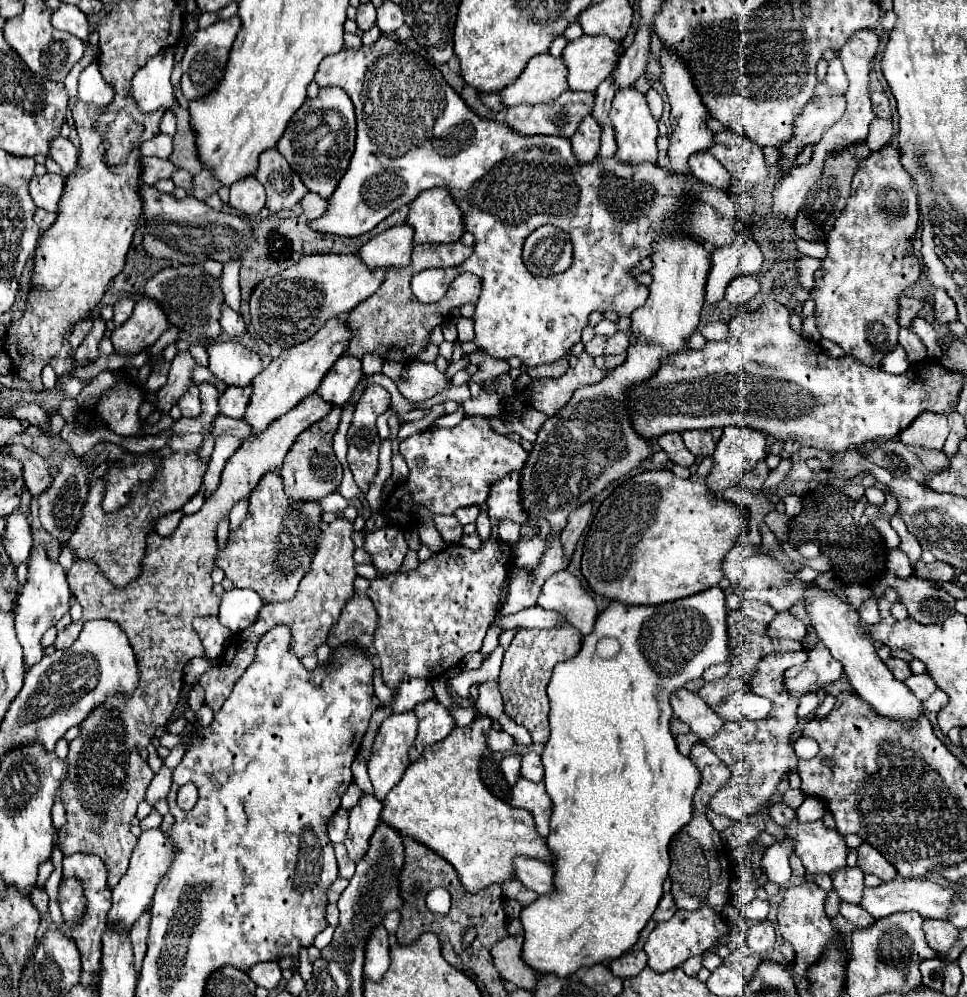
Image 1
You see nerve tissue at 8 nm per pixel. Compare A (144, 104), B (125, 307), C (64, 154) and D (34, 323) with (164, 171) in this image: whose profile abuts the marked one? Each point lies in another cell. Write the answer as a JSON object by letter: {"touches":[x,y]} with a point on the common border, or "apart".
{"A":"apart","B":"apart","C":"apart","D":{"touches":[138,171]}}

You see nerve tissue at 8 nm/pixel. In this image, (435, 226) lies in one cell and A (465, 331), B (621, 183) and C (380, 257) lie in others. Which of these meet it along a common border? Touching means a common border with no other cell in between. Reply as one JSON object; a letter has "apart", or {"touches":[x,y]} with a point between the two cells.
{"A":"apart","B":{"touches":[453,200]},"C":{"touches":[413,230]}}

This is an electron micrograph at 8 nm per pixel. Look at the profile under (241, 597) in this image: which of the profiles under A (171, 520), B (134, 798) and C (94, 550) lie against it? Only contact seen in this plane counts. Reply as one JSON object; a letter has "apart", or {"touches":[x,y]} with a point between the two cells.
{"A":"apart","B":{"touches":[218,606]},"C":"apart"}

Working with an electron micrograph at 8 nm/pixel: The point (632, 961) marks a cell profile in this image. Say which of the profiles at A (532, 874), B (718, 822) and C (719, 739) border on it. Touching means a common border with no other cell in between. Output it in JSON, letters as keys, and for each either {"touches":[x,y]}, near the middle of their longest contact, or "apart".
{"A":"apart","B":"apart","C":"apart"}

